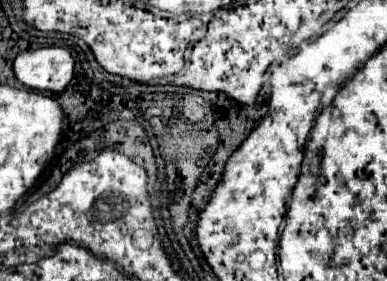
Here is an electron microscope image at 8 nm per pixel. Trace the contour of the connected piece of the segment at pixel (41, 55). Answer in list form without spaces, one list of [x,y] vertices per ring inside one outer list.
[[[45,47],[29,53],[21,53],[15,59],[17,79],[37,91],[61,93],[73,79],[73,57],[61,47]]]

